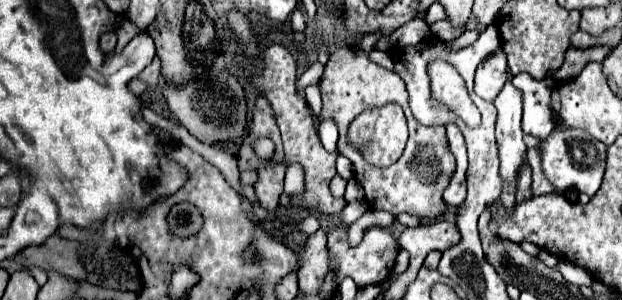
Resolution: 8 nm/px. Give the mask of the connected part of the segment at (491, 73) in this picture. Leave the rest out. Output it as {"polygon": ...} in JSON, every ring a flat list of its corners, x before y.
{"polygon":[[496,51,494,55,490,55,486,61,480,63,478,71,476,71,476,81,474,81,474,91,478,97,482,97,484,101,494,101,496,95,502,91,504,83,508,79,508,71,506,71,506,55,504,51]]}

